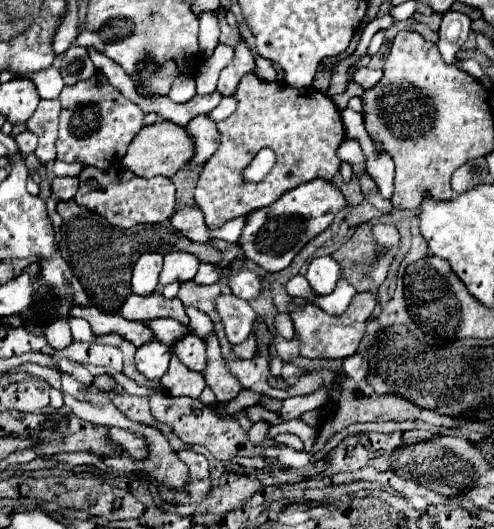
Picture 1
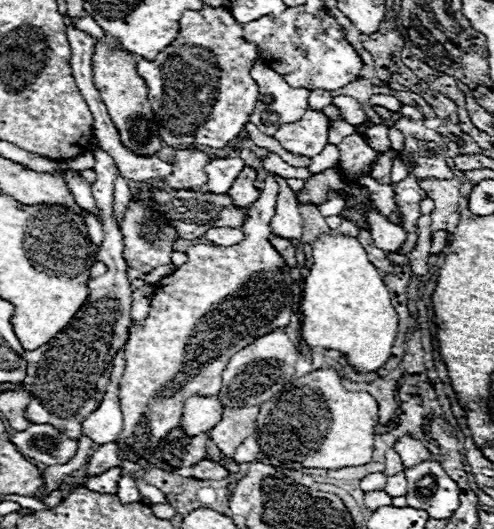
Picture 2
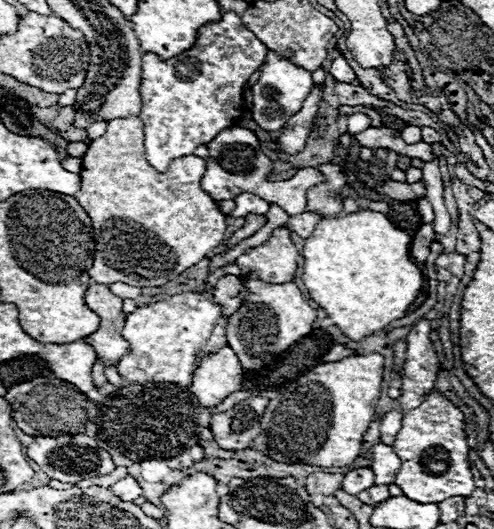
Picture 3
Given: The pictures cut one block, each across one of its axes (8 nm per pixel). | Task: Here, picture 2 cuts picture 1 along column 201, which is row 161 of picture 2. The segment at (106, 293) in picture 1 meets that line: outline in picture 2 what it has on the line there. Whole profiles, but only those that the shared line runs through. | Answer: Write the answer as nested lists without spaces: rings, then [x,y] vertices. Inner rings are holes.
[[[242,150],[240,152],[240,158],[242,158],[242,162],[246,164],[246,166],[252,166],[254,170],[256,170],[256,186],[262,186],[262,182],[264,182],[264,178],[266,178],[266,170],[264,170],[264,166],[262,166],[262,160],[252,152],[252,150]]]

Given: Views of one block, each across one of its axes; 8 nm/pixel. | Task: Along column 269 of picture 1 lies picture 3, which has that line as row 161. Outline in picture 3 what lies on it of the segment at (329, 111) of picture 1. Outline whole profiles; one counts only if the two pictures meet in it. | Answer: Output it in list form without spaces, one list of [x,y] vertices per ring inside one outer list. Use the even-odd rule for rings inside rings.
[[[130,116],[108,122],[106,134],[92,140],[82,158],[80,178],[84,190],[74,194],[78,202],[84,202],[84,210],[94,226],[96,252],[94,266],[88,270],[90,278],[98,284],[124,282],[140,288],[158,287],[220,246],[226,214],[220,212],[216,200],[200,186],[204,170],[204,158],[184,156],[176,158],[172,168],[160,174],[146,160],[142,120]],[[108,262],[132,266],[108,266]]]

